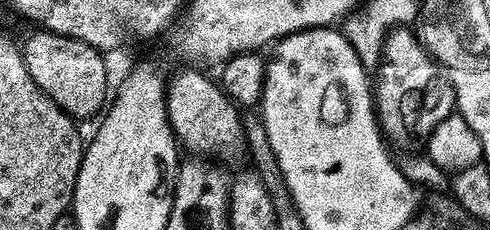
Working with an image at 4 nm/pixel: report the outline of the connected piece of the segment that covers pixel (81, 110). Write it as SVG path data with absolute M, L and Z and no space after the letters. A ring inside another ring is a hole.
M44 30L33 31L37 32L26 38L20 50L35 86L39 86L39 90L50 96L74 121L82 122L93 115L96 117L106 107L110 95L109 72L101 57L104 56L102 49L79 42L79 38L67 38L63 34Z

